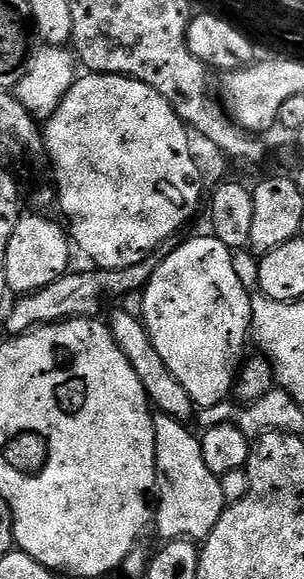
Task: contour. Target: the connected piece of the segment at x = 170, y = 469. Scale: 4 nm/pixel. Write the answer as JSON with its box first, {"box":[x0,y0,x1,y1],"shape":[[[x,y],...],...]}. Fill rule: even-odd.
{"box":[153,414,227,542],"shape":[[[160,414],[154,415],[153,425],[155,426],[155,458],[159,477],[159,497],[161,496],[161,505],[158,503],[155,508],[155,528],[157,524],[157,532],[162,536],[160,539],[165,542],[170,540],[203,542],[211,534],[211,530],[215,530],[219,518],[225,513],[227,507],[221,477],[207,470],[207,462],[203,462],[200,439],[196,435],[192,436],[186,425],[180,424],[175,418],[167,418]]]}

